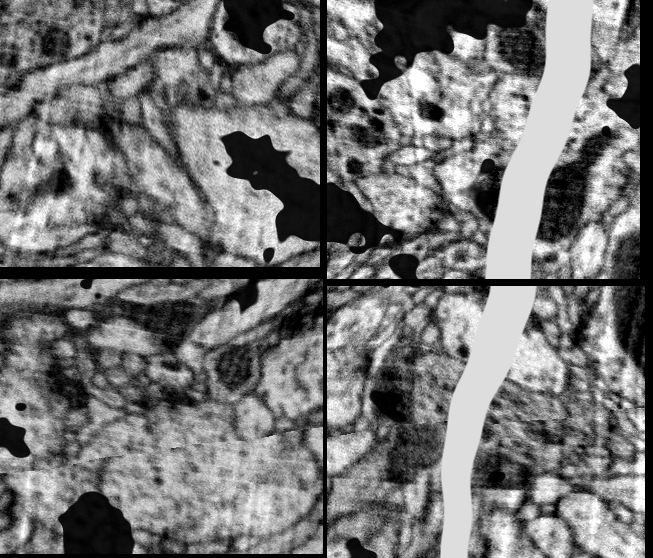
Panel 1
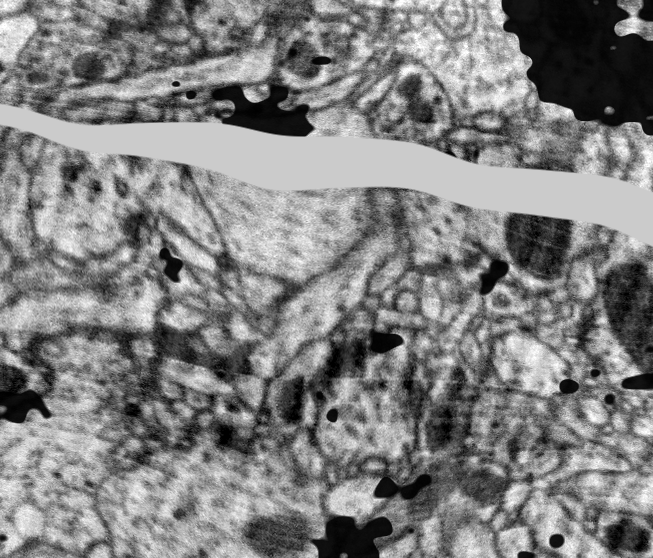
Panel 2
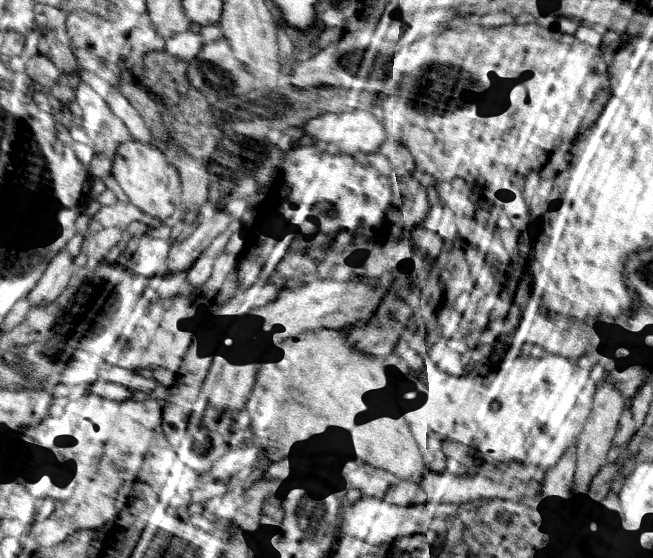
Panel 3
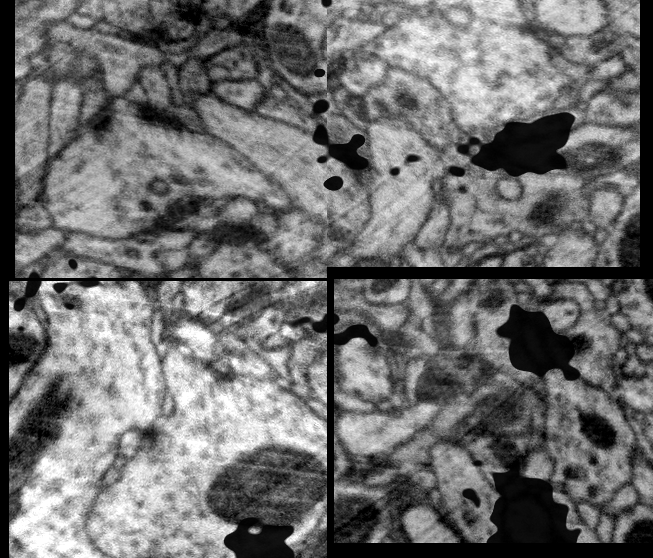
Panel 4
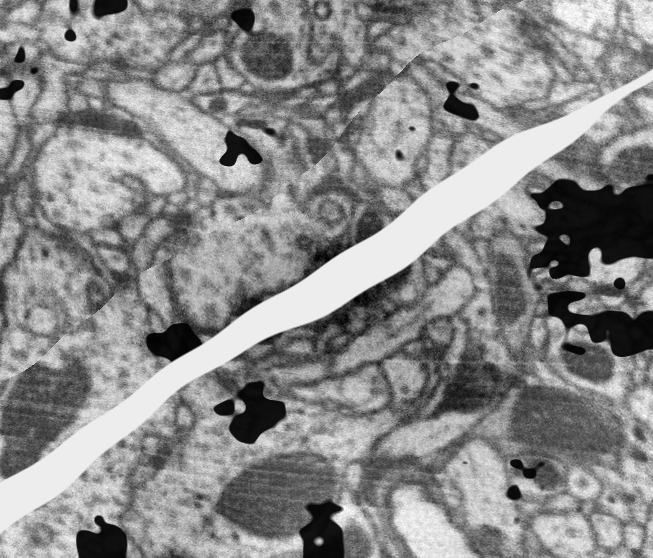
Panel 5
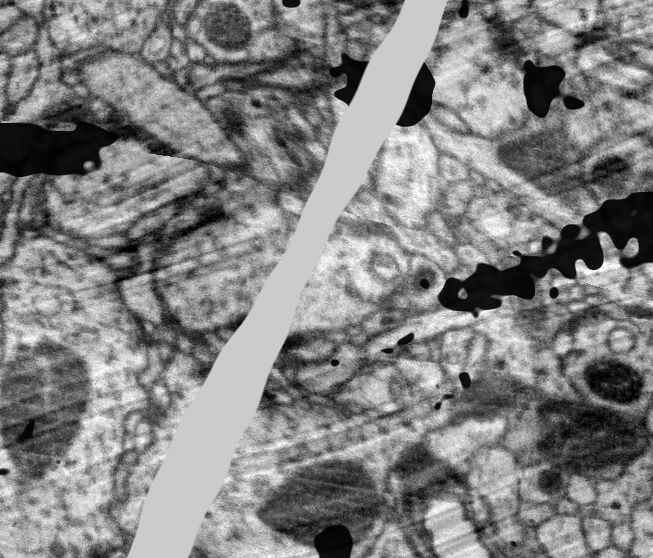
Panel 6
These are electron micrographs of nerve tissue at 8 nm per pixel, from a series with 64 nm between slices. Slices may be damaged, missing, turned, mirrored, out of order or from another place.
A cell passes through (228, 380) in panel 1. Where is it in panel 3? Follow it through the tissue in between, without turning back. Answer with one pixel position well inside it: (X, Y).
(414, 207)

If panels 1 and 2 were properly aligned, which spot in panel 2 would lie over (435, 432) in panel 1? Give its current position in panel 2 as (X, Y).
(450, 468)

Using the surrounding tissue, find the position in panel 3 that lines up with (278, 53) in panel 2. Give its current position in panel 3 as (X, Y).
(335, 529)

